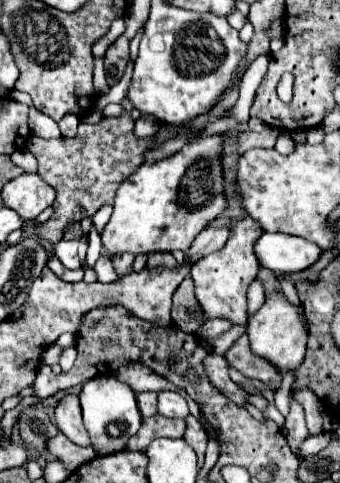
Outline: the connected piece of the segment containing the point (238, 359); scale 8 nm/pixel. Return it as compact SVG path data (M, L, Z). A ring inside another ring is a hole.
M242 334L238 338L238 342L226 352L226 360L228 360L230 366L234 366L236 370L240 370L246 378L260 380L260 382L268 384L274 392L280 388L280 382L282 382L280 370L272 362L268 362L266 358L256 356L250 350L246 334Z

